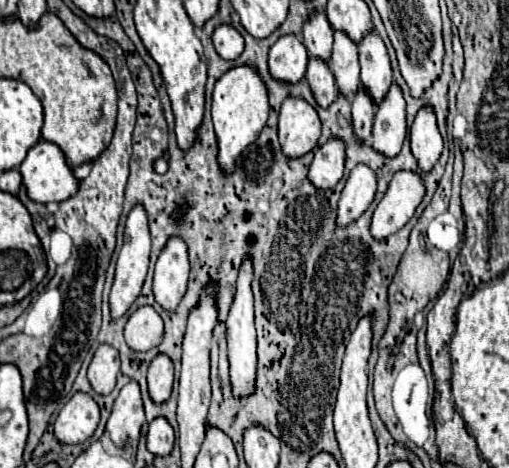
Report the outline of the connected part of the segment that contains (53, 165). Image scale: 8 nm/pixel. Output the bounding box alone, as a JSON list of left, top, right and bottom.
[18,139,78,203]

